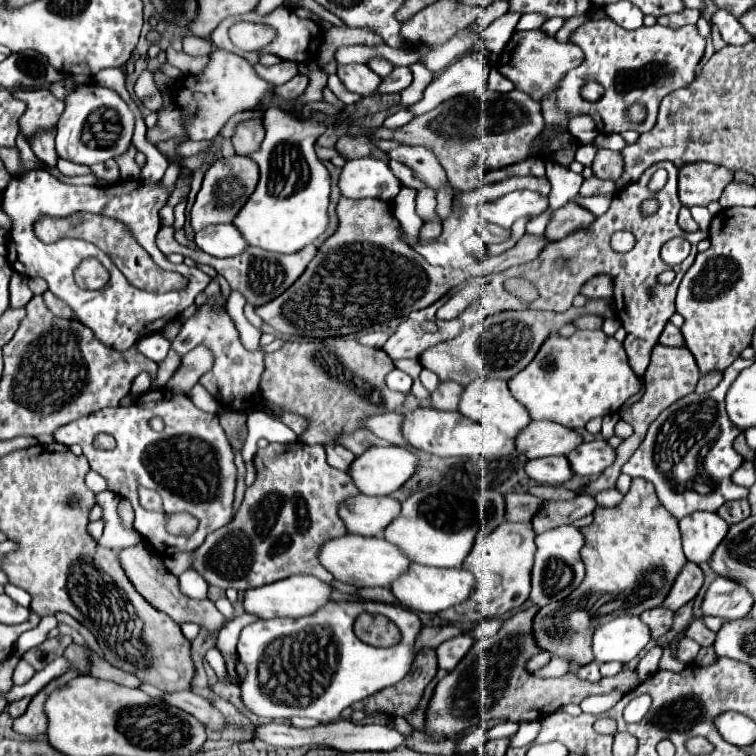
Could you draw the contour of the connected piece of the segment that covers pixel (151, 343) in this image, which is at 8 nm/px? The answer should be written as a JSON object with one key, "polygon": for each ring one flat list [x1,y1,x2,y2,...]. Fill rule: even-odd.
{"polygon":[[152,333,152,335,146,335,140,341,136,341,132,347,136,347,136,351,142,353,144,357,160,363,168,353,170,343,160,333]]}

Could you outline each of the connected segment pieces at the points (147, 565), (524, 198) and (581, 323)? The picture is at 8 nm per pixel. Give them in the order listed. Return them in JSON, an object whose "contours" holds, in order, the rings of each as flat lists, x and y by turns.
{"contours":[[[140,541,138,545,134,547,128,547,128,549,122,549,118,553,120,557,120,563,128,575,128,579,132,579,134,587,158,609,158,611,164,611,166,615,170,615,173,621,176,621,178,625,183,623,196,623,200,625,202,629,206,629,208,633,214,633,218,629,224,627,224,615,216,609,214,601,210,599,204,599,204,601,194,601,194,599,184,599,184,595,180,595,178,591,178,579,174,575,162,575,156,571,156,561,158,557,152,555,154,551,148,547,148,543]],[[514,191,496,201,482,201,480,217,488,223,514,223,522,217,534,219,546,211,548,199,534,191]],[[584,315,584,317,576,319,576,325,578,325,578,329,598,329,598,327,602,327,602,321,604,321,602,315]]]}

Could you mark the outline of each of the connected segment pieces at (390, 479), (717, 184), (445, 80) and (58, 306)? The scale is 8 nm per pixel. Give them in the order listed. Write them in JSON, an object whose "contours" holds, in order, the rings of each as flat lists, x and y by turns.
{"contours":[[[370,447,356,463,350,477,364,495,390,495,398,491,420,469,420,457,404,447]],[[694,163,680,169,678,175,678,197,682,205,708,205,710,201,718,201,720,193,734,179,730,169,712,163]],[[472,51,446,67,432,83,424,89,424,97,410,107,414,115,422,115,438,107,442,101,452,99,456,95,484,91,486,79,490,73,488,57,484,51]],[[46,291,42,297,44,297,46,307,48,307,56,317,60,317,60,319,76,319,74,311,72,311,64,301,60,301,56,295,52,295,50,291]]]}

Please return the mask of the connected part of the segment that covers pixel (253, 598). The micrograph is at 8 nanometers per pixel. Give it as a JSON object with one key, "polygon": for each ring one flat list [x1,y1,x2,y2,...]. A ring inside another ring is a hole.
{"polygon":[[292,575,288,579,276,581,272,585,264,585,258,589,246,591,244,597,244,609,246,613,258,615,260,619,272,619,272,617,306,617,322,609,328,601,332,601,334,585,320,581,314,575]]}

